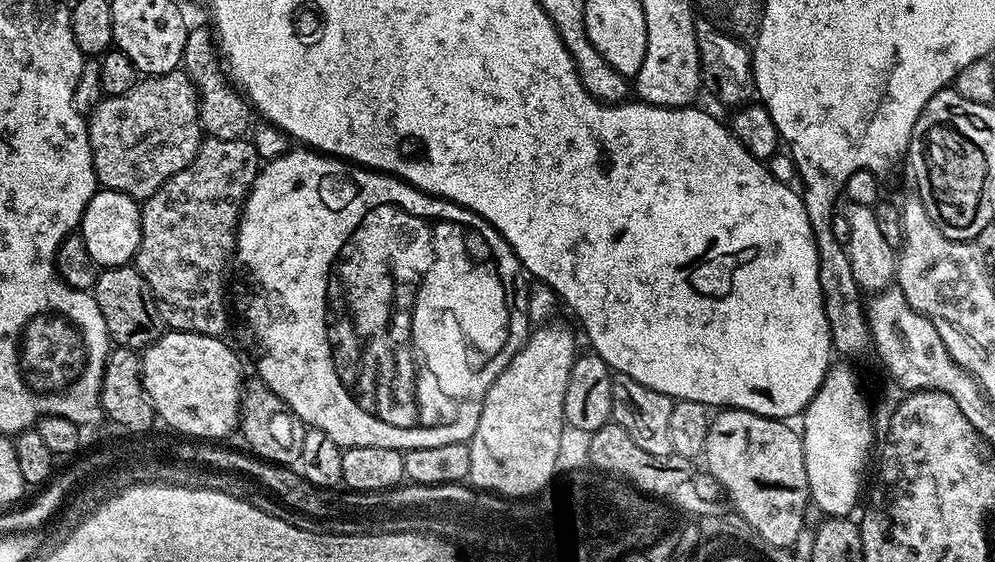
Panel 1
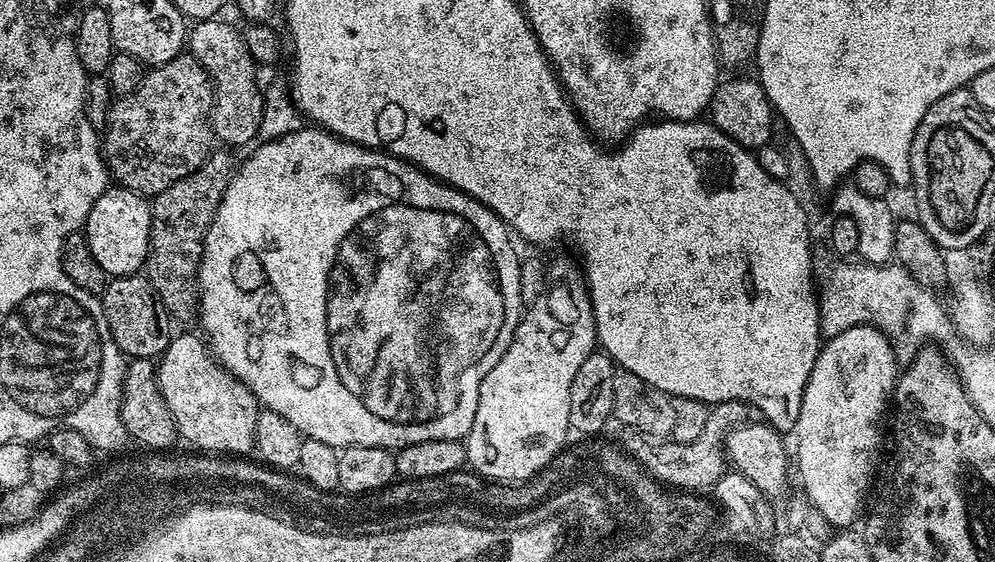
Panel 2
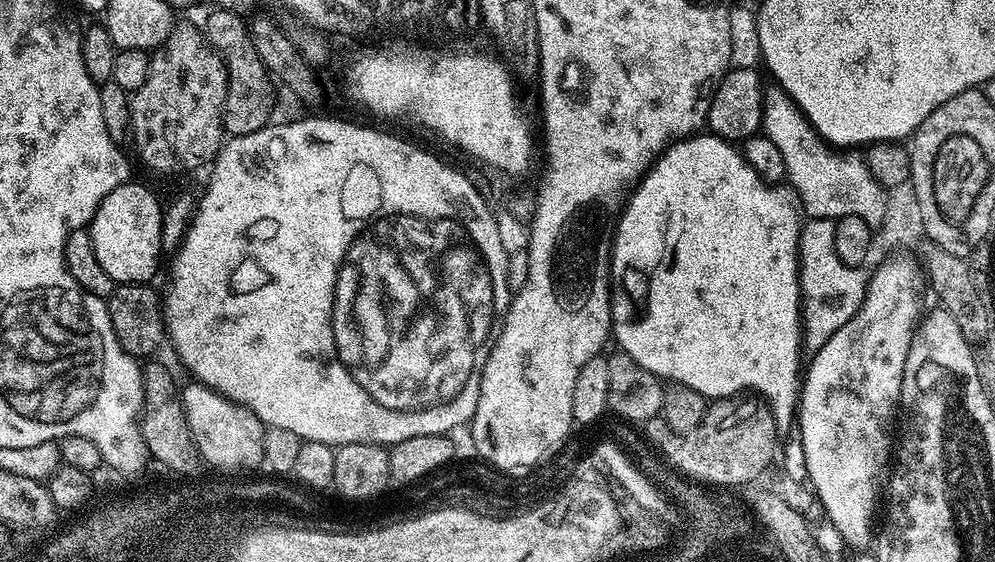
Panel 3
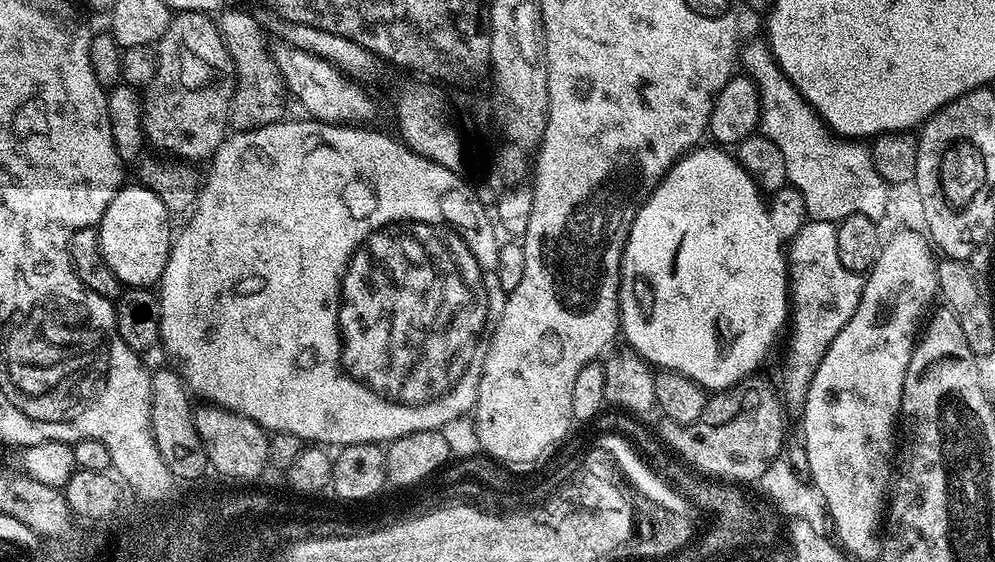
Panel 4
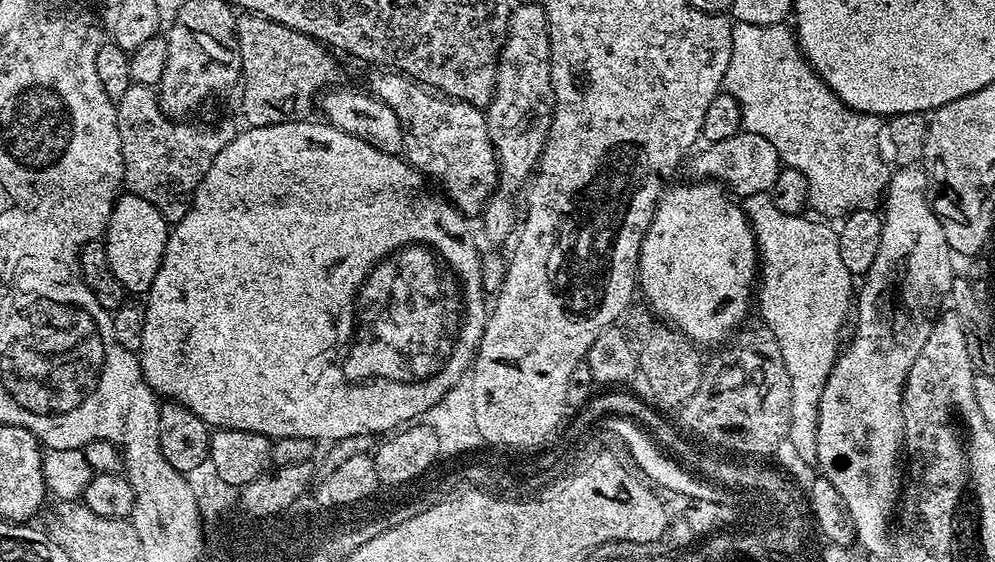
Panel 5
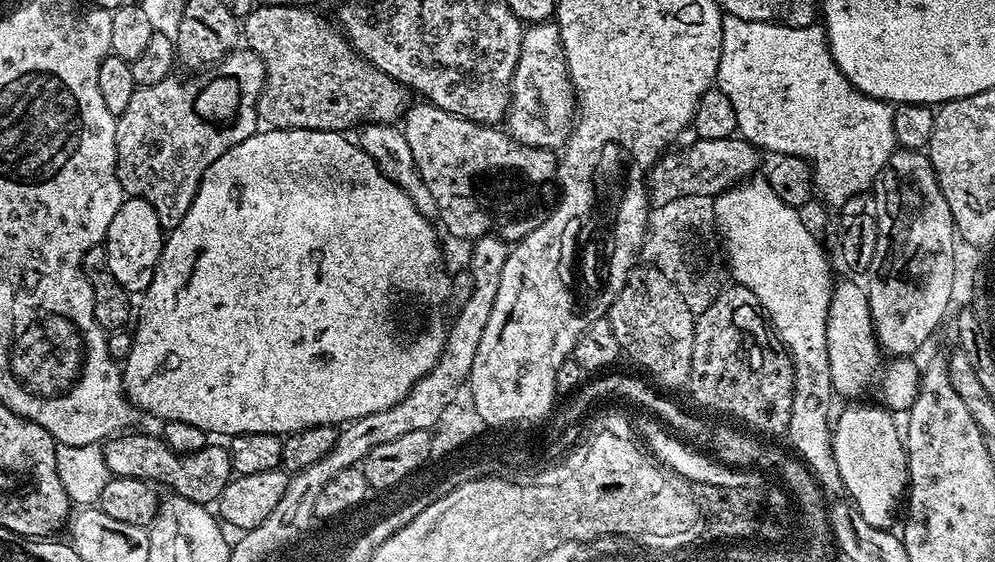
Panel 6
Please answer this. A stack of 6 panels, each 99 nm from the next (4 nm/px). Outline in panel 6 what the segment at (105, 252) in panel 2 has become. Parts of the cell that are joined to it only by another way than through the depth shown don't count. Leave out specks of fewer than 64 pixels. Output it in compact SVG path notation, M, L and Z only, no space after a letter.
M137 196L125 199L124 205L114 214L114 222L110 222L110 230L106 234L103 245L110 266L110 274L118 278L118 282L130 294L142 294L150 286L150 278L154 278L154 270L158 266L158 258L164 249L166 230L158 222L158 214L154 214L154 206Z

